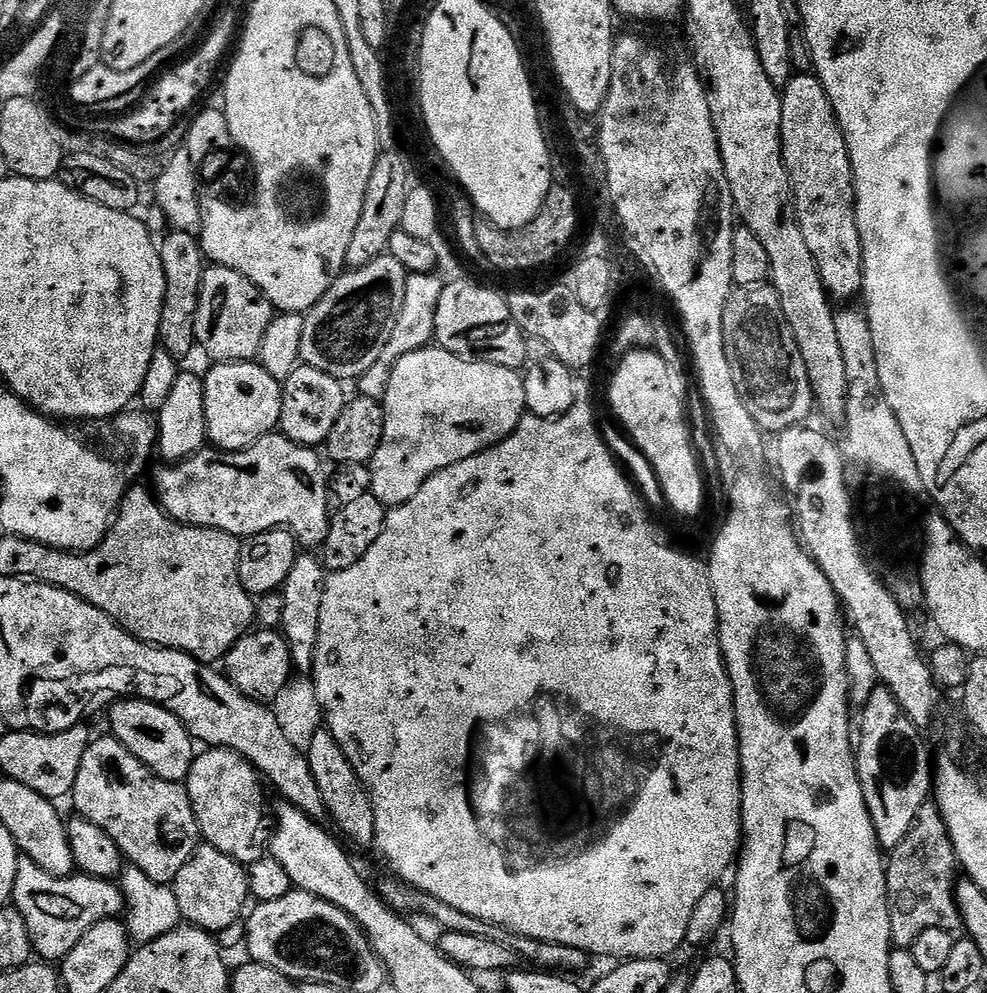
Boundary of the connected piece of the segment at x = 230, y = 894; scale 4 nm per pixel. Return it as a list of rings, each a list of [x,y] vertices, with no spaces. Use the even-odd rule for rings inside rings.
[[[207,842],[201,843],[194,850],[170,886],[174,890],[174,898],[178,898],[181,921],[209,934],[224,932],[234,927],[239,920],[241,923],[250,904],[247,867]]]

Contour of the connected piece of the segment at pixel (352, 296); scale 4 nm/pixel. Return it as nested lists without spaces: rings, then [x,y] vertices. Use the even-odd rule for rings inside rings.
[[[385,254],[370,262],[370,266],[353,268],[337,276],[329,286],[328,293],[304,316],[301,361],[342,382],[355,381],[366,370],[370,370],[370,366],[378,362],[378,354],[386,350],[390,334],[394,334],[394,322],[398,322],[398,314],[402,314],[402,298],[406,298],[409,275],[398,258]]]

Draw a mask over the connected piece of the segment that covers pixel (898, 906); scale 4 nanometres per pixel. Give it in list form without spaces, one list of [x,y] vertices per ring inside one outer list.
[[[935,802],[924,804],[922,810],[918,810],[918,818],[914,818],[914,826],[910,826],[910,834],[906,834],[906,838],[902,838],[902,842],[898,842],[898,846],[891,849],[886,860],[890,934],[895,947],[911,948],[914,938],[918,938],[918,934],[926,930],[946,930],[953,934],[961,931],[962,925],[956,905],[957,879],[958,861],[954,842],[950,842],[950,830],[946,830],[946,822]]]

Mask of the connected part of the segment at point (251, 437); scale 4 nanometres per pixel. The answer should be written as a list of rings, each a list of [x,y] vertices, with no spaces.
[[[239,360],[233,364],[211,365],[208,373],[203,373],[204,401],[206,402],[206,430],[208,431],[207,443],[211,447],[219,448],[221,452],[237,452],[249,448],[269,434],[275,433],[280,427],[282,414],[282,394],[280,393],[281,381],[270,378],[266,370],[258,362]]]

